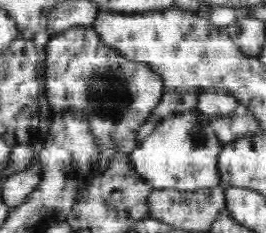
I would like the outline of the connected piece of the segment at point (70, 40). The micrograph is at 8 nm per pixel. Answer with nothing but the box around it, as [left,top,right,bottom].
[45,25,165,158]

